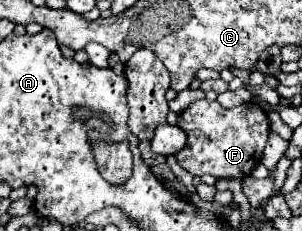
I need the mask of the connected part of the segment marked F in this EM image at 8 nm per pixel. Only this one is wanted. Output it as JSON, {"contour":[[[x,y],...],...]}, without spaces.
{"contour":[[[192,101],[182,113],[178,113],[178,127],[186,133],[188,141],[186,147],[174,157],[180,167],[198,177],[204,173],[210,173],[218,179],[248,177],[262,159],[262,151],[268,141],[266,111],[252,101],[234,109],[224,109],[218,101]]]}

